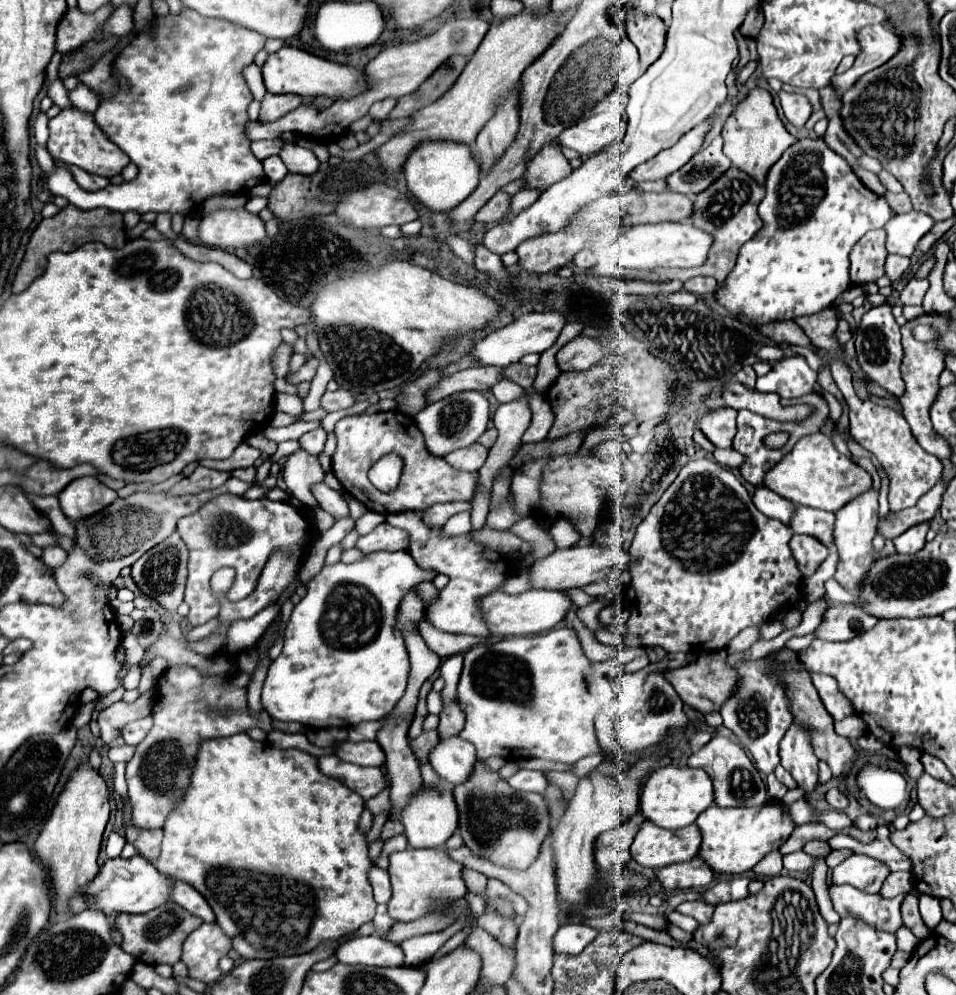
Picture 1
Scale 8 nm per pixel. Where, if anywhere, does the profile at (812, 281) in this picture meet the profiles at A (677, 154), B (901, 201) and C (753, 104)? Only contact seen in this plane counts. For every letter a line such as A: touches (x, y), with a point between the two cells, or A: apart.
A: apart
B: touches (888, 204)
C: touches (777, 160)

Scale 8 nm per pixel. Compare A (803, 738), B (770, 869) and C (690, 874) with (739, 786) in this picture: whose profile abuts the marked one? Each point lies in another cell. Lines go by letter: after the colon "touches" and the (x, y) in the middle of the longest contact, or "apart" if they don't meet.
A: apart
B: apart
C: apart

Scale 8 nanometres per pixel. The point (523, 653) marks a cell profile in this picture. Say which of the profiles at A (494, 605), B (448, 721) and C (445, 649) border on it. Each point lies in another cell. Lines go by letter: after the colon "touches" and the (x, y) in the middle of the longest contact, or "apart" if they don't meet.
A: touches (524, 635)
B: touches (464, 715)
C: touches (474, 645)

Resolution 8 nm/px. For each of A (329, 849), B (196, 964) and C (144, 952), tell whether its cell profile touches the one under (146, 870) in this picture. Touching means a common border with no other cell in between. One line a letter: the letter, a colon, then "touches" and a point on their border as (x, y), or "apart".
A: touches (162, 872)
B: apart
C: touches (143, 912)

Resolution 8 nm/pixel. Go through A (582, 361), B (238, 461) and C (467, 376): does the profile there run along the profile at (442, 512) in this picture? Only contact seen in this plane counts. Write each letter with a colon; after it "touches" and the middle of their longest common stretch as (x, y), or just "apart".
A: apart
B: apart
C: apart

